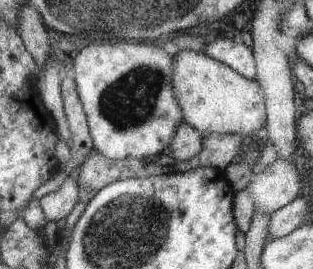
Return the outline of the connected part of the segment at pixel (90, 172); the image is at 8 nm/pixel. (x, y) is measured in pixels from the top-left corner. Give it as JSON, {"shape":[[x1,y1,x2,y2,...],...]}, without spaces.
{"shape":[[93,148,79,166,79,176,76,180,77,200,85,204,103,186,115,180,145,177,147,174,149,172,145,159,109,159]]}

